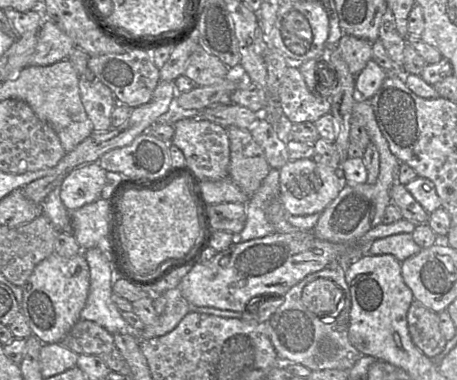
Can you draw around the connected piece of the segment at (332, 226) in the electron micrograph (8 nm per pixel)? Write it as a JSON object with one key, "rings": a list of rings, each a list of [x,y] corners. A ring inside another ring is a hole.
{"rings":[[[357,98],[353,106],[352,115],[364,126],[371,143],[376,146],[379,152],[380,170],[374,184],[363,183],[356,186],[345,184],[338,196],[320,214],[312,234],[319,240],[332,243],[356,244],[366,232],[382,223],[385,209],[391,203],[391,187],[398,182],[398,169],[401,163],[390,151],[388,142],[378,127],[368,100]]]}

